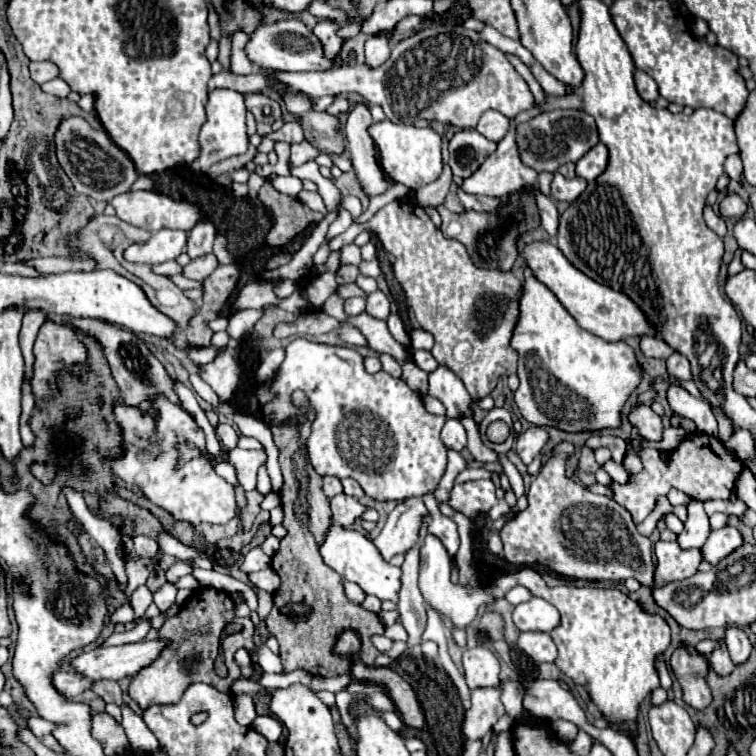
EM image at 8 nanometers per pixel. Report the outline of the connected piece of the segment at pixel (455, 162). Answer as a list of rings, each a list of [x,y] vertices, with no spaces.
[[[462,129],[454,133],[448,145],[448,153],[450,153],[448,165],[454,177],[460,177],[460,179],[470,177],[494,149],[496,149],[496,143],[486,139],[476,129]]]

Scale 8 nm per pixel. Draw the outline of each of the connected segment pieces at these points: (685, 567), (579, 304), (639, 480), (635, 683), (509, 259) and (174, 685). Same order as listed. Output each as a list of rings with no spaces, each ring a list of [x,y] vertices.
[[[658,541],[654,545],[658,567],[656,567],[656,583],[668,583],[668,581],[682,581],[692,577],[698,571],[698,565],[702,561],[700,549],[682,549],[676,541],[666,543]]]
[[[550,241],[526,243],[520,255],[524,259],[524,265],[532,271],[532,275],[558,297],[558,301],[582,329],[610,343],[622,341],[632,335],[654,335],[654,329],[650,327],[646,315],[624,293],[614,291],[602,283],[596,283],[594,279],[584,275],[564,257],[564,253],[554,243]]]
[[[696,433],[684,439],[674,451],[668,455],[668,463],[664,463],[656,449],[642,449],[638,451],[642,457],[644,469],[638,475],[630,475],[630,483],[626,485],[612,485],[614,499],[632,513],[634,523],[642,523],[654,509],[654,501],[658,495],[666,495],[670,487],[684,491],[688,497],[698,501],[708,499],[734,499],[736,497],[736,479],[742,471],[742,463],[732,457],[720,439]]]
[[[530,567],[502,575],[494,585],[486,587],[486,593],[500,599],[516,585],[524,585],[532,595],[544,597],[560,611],[562,623],[550,633],[558,647],[554,665],[566,679],[588,691],[592,703],[612,729],[628,735],[636,745],[638,707],[652,689],[660,687],[656,657],[670,645],[668,623],[658,615],[646,613],[636,601],[616,588],[576,587],[571,583],[548,587]]]
[[[536,185],[522,187],[520,191],[514,191],[508,197],[504,197],[504,203],[500,205],[500,213],[464,211],[462,215],[456,215],[456,213],[450,213],[444,205],[438,205],[436,209],[442,217],[442,233],[450,239],[464,243],[472,261],[476,261],[476,265],[486,265],[490,269],[508,271],[512,269],[516,261],[518,237],[526,233],[528,229],[536,229],[540,225],[540,211],[536,205],[536,197],[532,195],[534,189]]]
[[[204,589],[202,595],[194,595],[182,611],[168,619],[162,625],[160,637],[172,637],[176,641],[178,649],[164,649],[158,661],[154,661],[148,669],[142,669],[136,673],[136,677],[130,683],[128,695],[130,699],[144,711],[150,705],[174,705],[180,701],[184,691],[192,683],[206,683],[222,693],[232,693],[232,683],[240,679],[240,675],[230,675],[226,679],[220,679],[214,671],[214,661],[220,651],[220,635],[228,623],[238,623],[240,619],[234,613],[234,601],[226,591],[216,591],[216,589]]]

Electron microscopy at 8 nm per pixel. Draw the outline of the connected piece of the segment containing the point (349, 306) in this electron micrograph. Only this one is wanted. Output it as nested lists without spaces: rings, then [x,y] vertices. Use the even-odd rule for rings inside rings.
[[[350,297],[344,303],[346,315],[360,315],[360,313],[364,313],[364,309],[366,309],[366,299],[364,297]]]

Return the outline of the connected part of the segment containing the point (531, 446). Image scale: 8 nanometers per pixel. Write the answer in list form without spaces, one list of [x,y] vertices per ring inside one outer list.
[[[530,427],[524,433],[520,433],[520,437],[516,439],[514,449],[520,455],[522,463],[530,465],[534,461],[534,457],[542,451],[542,447],[546,445],[546,441],[548,441],[548,433],[544,429]]]

